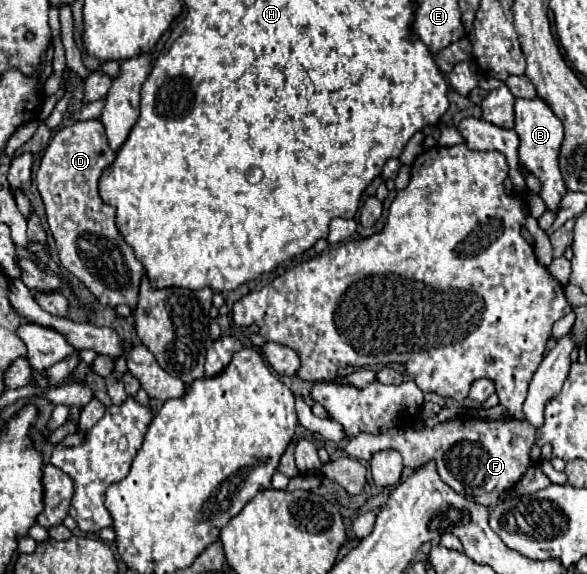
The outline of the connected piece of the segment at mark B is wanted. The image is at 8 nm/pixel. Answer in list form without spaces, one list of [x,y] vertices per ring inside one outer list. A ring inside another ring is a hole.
[[[517,99],[515,101],[515,131],[519,135],[519,163],[529,169],[541,181],[541,199],[545,201],[547,211],[559,213],[561,197],[567,193],[559,171],[559,147],[563,143],[563,125],[549,109],[549,105],[541,99]]]

